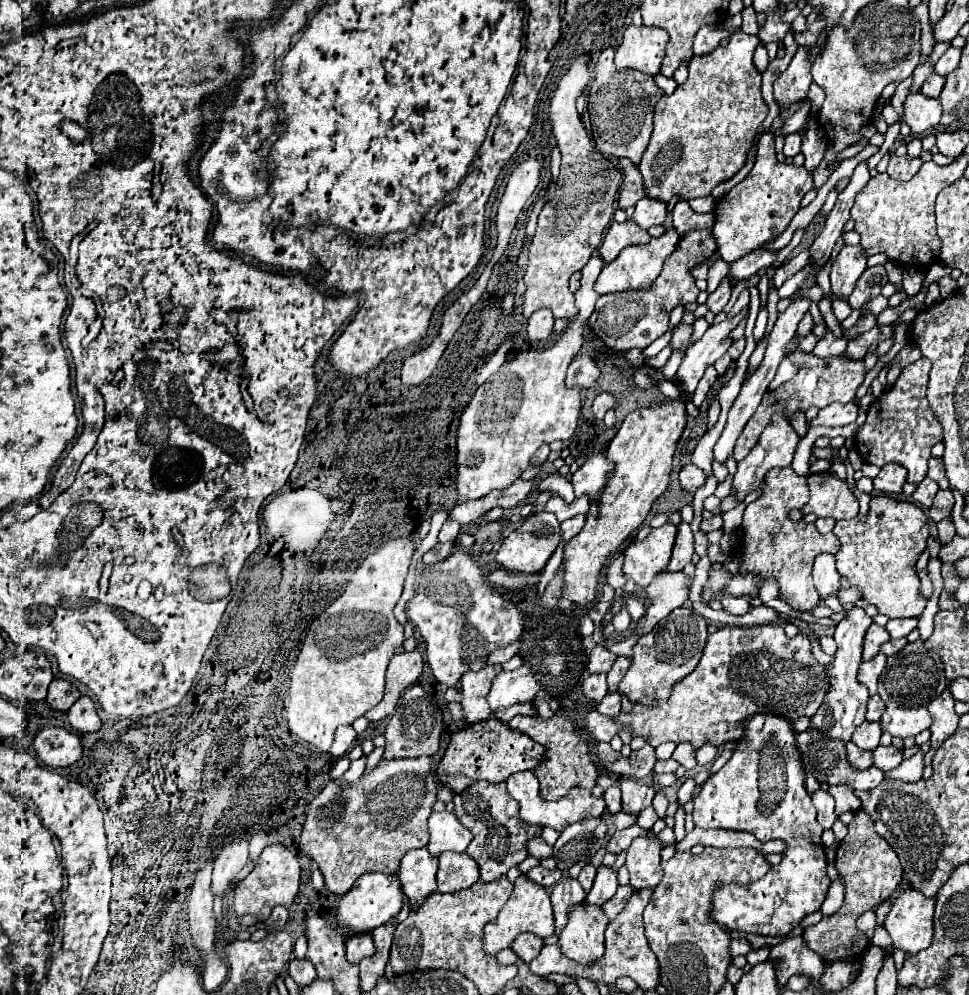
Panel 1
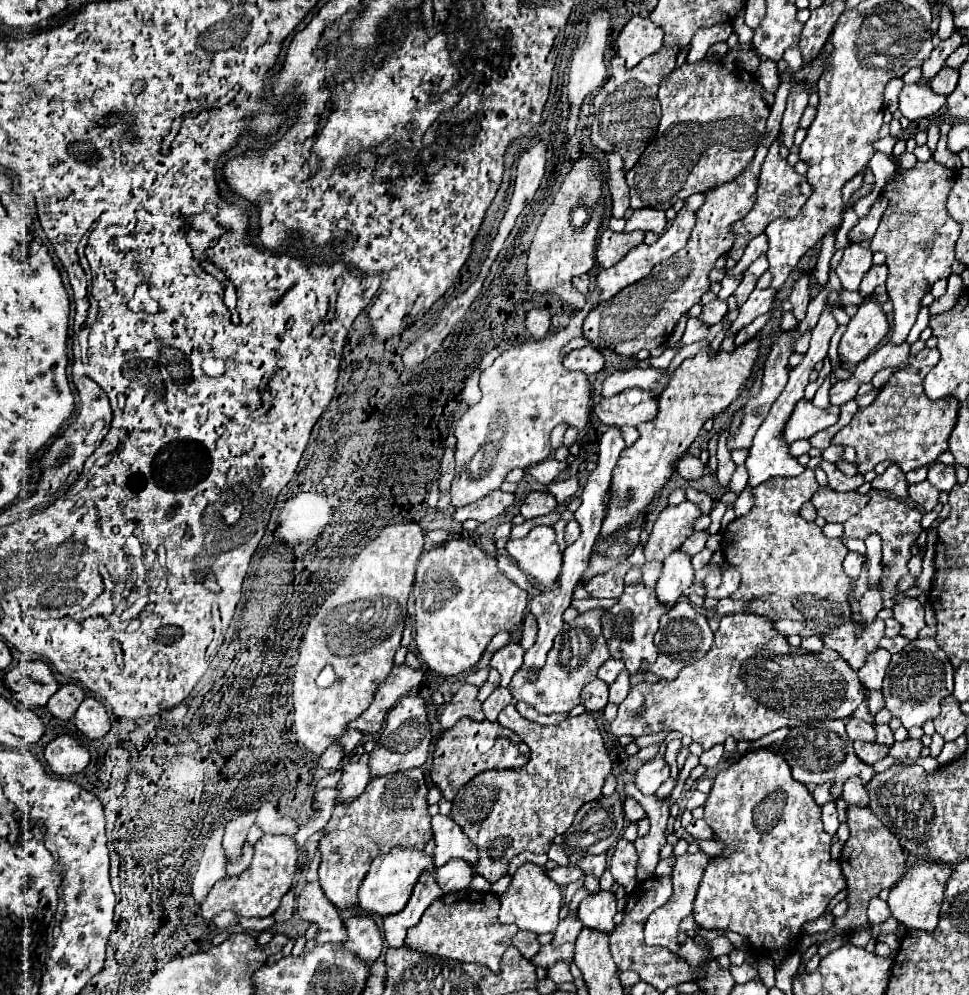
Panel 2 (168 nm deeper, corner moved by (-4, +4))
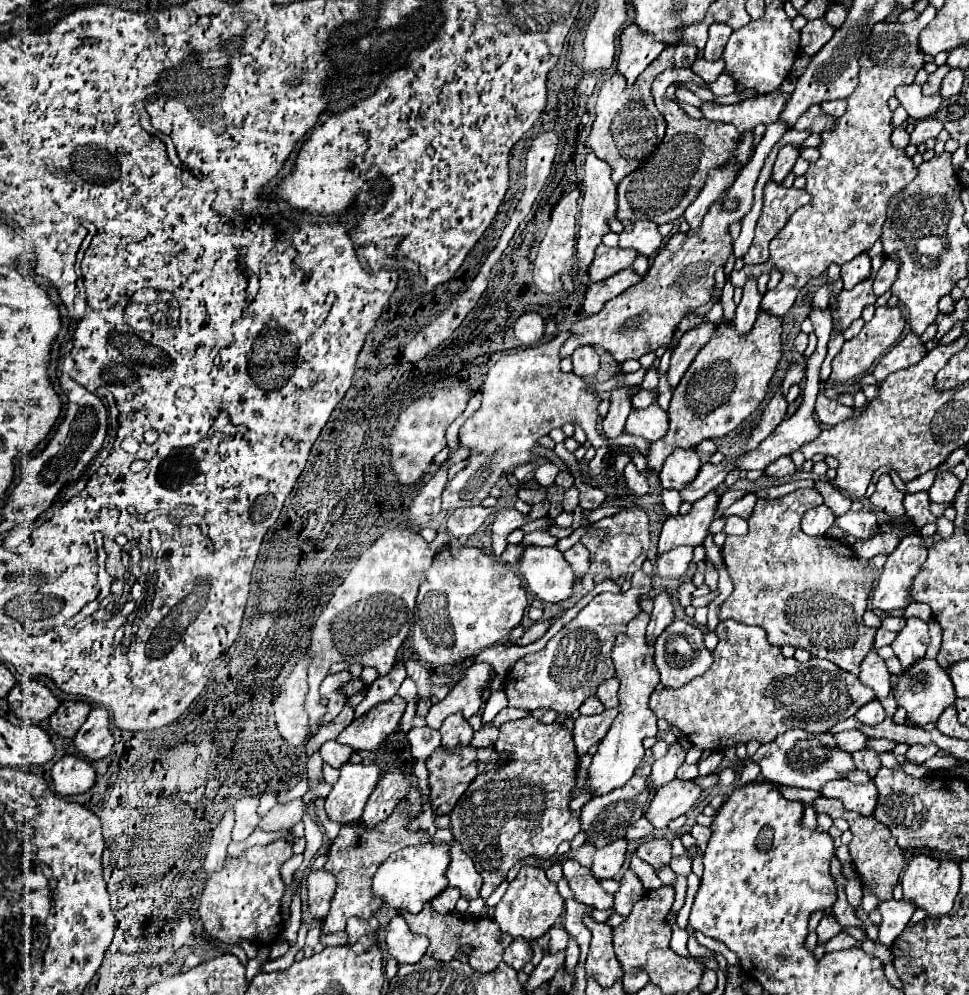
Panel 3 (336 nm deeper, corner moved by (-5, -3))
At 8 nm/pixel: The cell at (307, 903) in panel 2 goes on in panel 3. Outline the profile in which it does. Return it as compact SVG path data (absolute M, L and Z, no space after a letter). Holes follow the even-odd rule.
M312 870L307 876L308 912L324 918L336 892L336 878L326 870Z

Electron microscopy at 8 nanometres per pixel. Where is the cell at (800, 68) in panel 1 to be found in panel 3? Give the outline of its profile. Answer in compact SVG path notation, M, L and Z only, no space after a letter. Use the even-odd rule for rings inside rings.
M788 144L788 146L784 146L784 148L780 150L780 154L778 154L776 162L774 162L774 168L772 168L772 180L774 180L776 184L782 184L782 182L784 182L784 178L786 178L786 176L790 174L790 170L792 170L796 158L798 158L798 150L796 150L794 146Z

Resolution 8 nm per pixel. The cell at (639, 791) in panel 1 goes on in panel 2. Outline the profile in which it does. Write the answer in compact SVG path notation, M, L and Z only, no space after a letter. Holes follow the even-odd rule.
M665 759L647 761L635 773L635 785L643 795L653 795L669 779L669 765Z

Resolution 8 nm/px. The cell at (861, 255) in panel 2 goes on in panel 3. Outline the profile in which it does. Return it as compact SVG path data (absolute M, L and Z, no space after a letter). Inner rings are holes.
M864 252L860 256L856 256L854 260L850 260L848 264L842 266L842 282L844 288L852 290L860 280L864 280L870 274L870 256Z

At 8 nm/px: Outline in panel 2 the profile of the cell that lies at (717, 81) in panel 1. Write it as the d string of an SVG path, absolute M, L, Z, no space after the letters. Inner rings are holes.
M737 43L721 59L703 59L695 65L685 63L675 69L667 79L661 81L659 101L661 101L661 123L653 141L643 151L641 159L627 171L627 185L631 193L631 209L653 207L667 211L675 201L687 199L693 193L707 193L717 185L729 183L739 177L753 161L753 155L765 133L765 123L769 117L769 103L761 97L765 91L757 77L739 65L741 45Z

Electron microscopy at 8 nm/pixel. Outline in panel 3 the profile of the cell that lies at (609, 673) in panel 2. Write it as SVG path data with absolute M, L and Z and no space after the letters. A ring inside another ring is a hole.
M606 680L598 688L598 700L604 704L604 708L616 708L618 706L618 680Z

